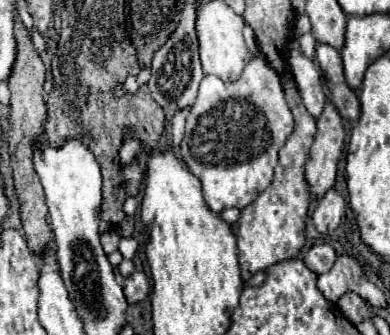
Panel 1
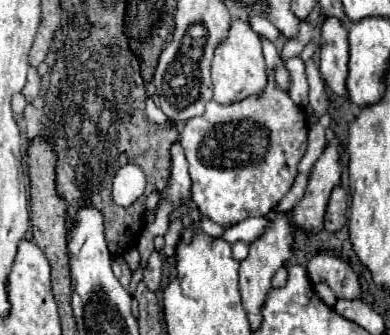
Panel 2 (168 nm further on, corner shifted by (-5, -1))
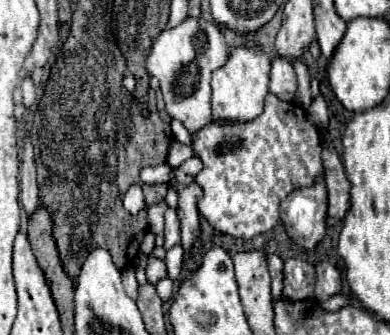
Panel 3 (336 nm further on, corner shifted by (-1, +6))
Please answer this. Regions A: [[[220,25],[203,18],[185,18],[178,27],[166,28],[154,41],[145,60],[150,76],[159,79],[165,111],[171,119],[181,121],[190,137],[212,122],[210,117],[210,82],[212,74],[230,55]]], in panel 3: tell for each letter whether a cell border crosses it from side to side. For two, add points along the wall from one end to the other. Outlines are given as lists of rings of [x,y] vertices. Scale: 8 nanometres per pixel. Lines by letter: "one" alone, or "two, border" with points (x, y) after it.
A: one

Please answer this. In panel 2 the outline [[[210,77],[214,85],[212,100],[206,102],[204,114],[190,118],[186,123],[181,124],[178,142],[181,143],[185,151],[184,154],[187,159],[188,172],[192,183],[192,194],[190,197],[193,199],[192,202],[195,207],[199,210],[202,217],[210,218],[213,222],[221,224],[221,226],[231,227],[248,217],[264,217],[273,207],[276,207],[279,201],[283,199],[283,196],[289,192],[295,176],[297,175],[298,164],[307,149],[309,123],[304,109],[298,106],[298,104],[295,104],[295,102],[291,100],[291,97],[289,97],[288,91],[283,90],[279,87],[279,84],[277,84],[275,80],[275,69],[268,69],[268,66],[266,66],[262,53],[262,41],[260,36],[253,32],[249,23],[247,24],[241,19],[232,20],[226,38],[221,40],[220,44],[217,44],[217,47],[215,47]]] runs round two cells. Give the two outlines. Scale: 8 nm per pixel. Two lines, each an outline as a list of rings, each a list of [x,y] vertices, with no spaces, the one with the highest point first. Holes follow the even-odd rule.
[[[241,19],[232,20],[226,38],[217,44],[212,58],[210,70],[214,85],[212,100],[218,104],[229,104],[240,102],[247,96],[260,94],[267,82],[267,69],[260,36],[253,32],[249,23]]]
[[[275,69],[266,71],[267,82],[260,94],[229,104],[208,100],[204,114],[190,118],[179,128],[178,142],[188,163],[192,202],[202,217],[210,218],[221,226],[231,227],[248,217],[264,217],[276,207],[291,189],[298,164],[307,149],[309,123],[306,112],[291,100],[288,91],[279,87]]]

